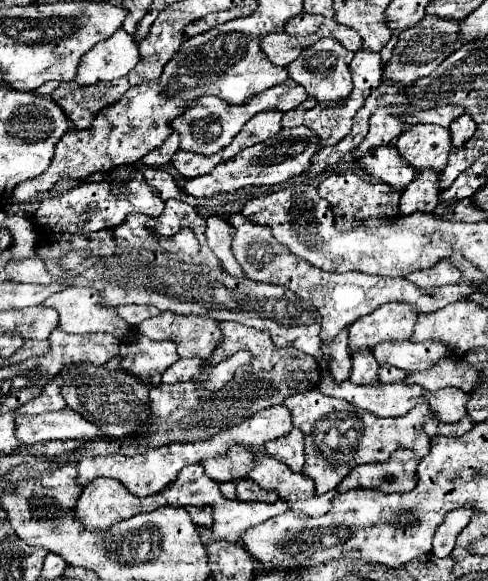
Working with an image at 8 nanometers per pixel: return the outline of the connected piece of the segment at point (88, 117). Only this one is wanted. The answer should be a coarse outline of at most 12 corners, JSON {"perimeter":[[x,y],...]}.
{"perimeter":[[127,77],[59,83],[51,97],[77,129],[127,89]]}

